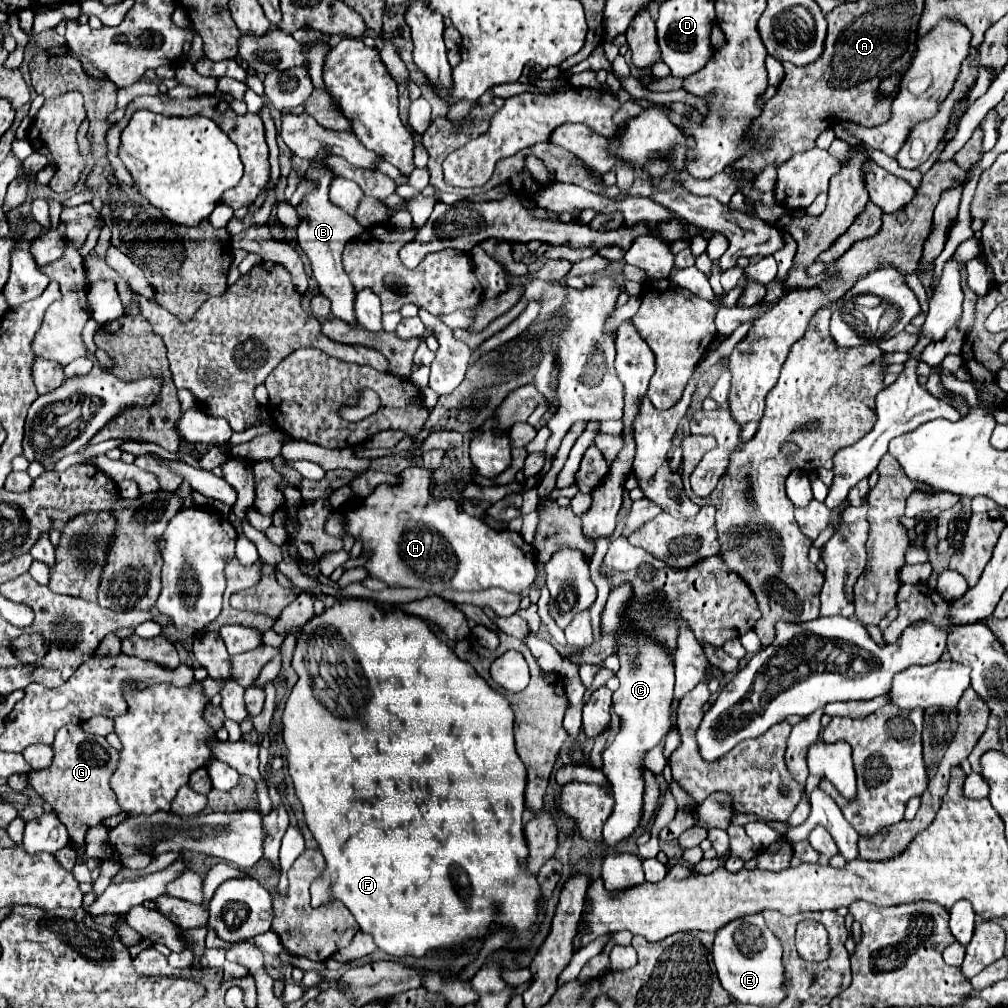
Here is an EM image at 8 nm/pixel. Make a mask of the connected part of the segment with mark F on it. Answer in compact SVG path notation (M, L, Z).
M344 599L332 607L326 607L322 615L314 615L300 631L292 657L292 669L296 671L298 681L286 701L282 715L282 739L288 751L288 773L294 781L296 795L304 805L306 825L318 841L328 865L322 877L310 887L312 905L318 907L330 897L340 899L358 921L360 931L370 933L374 943L394 957L424 957L444 949L454 949L468 939L486 937L486 933L496 923L514 927L522 945L528 945L530 937L536 933L540 889L536 875L524 869L528 857L522 835L526 769L520 757L516 757L512 737L514 717L508 709L508 701L504 701L504 695L490 689L488 683L472 669L472 665L460 661L422 617L410 615L396 607L384 607L370 599Z

